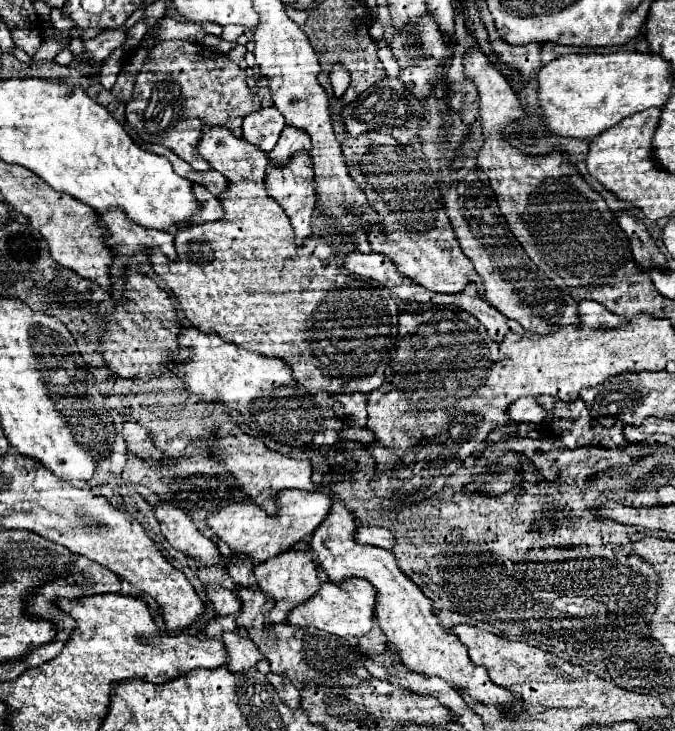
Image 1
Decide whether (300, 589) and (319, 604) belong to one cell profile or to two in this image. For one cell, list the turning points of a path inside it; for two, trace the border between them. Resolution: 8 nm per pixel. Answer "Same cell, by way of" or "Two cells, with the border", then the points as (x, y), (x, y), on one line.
Two cells, with the border (285, 622), (288, 613), (295, 609), (296, 605), (309, 601), (310, 597), (316, 594), (316, 591), (321, 587), (321, 582)

